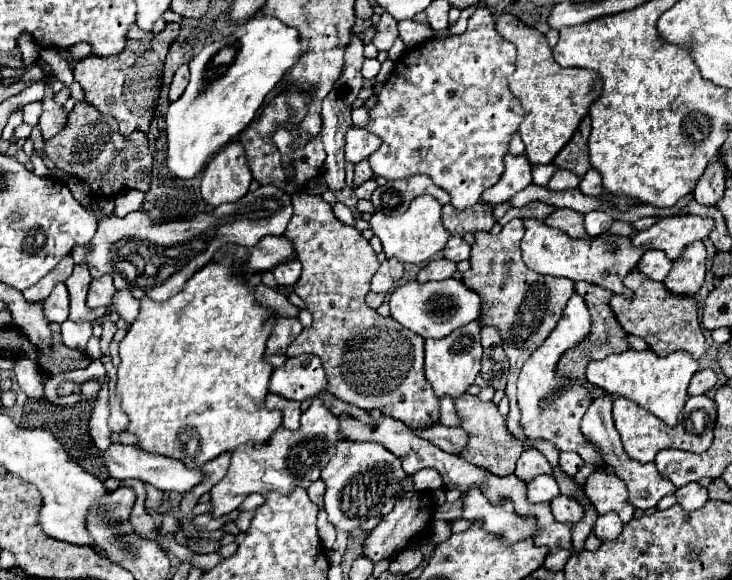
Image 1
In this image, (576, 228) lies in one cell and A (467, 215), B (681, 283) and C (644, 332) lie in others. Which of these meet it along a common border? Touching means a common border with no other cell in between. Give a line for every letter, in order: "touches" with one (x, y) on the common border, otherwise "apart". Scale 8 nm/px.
A: apart
B: apart
C: apart

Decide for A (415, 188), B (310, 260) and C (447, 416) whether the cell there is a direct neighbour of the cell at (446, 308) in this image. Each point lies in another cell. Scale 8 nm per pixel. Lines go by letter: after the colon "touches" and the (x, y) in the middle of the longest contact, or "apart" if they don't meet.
A: apart
B: touches (406, 328)
C: apart

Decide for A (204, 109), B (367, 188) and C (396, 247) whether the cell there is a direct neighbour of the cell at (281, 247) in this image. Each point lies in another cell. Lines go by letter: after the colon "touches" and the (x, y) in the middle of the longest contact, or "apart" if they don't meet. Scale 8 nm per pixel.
A: apart
B: apart
C: apart

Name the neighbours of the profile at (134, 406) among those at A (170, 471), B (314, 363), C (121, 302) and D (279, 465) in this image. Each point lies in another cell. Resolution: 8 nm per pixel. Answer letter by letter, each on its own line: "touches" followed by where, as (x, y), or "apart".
A: touches (168, 456)
B: touches (270, 379)
C: touches (137, 314)
D: touches (257, 441)

